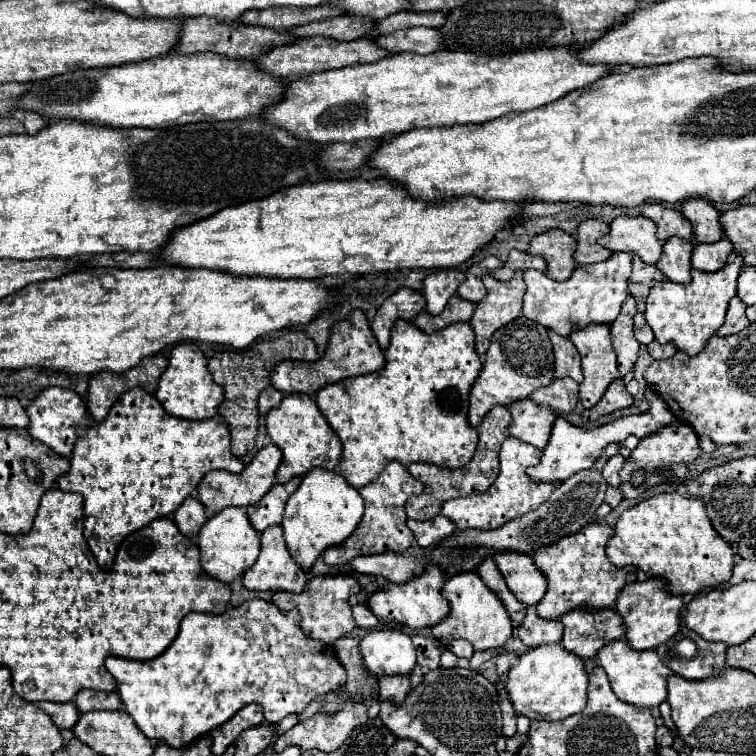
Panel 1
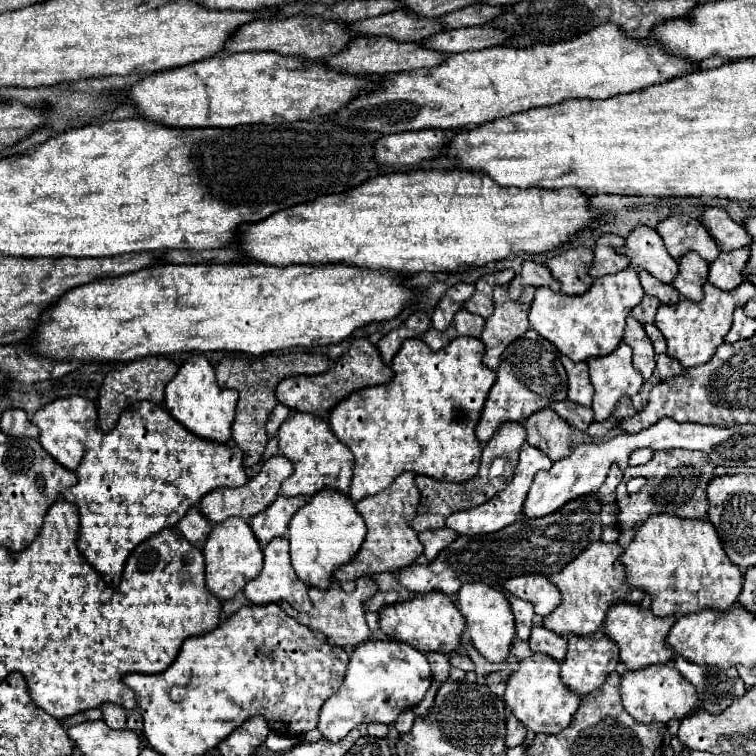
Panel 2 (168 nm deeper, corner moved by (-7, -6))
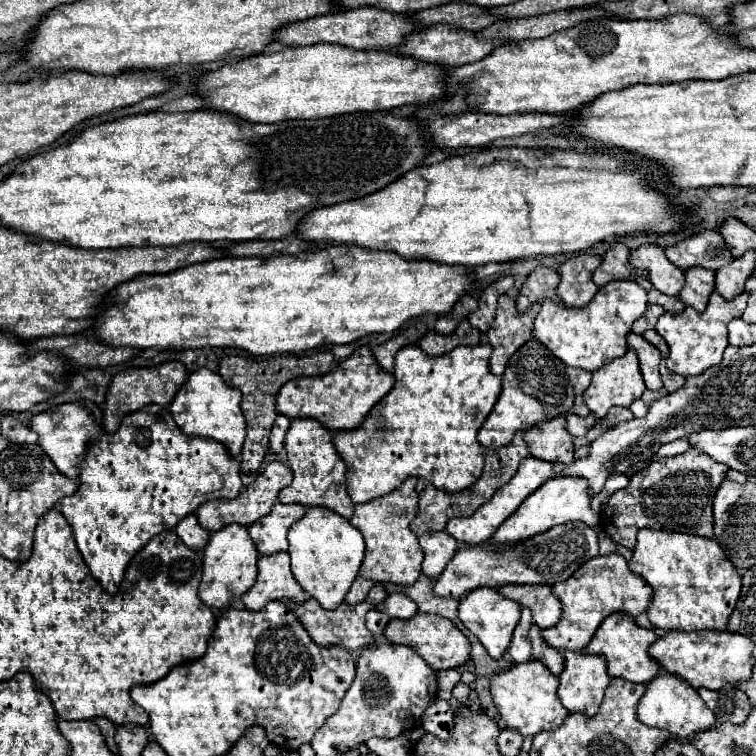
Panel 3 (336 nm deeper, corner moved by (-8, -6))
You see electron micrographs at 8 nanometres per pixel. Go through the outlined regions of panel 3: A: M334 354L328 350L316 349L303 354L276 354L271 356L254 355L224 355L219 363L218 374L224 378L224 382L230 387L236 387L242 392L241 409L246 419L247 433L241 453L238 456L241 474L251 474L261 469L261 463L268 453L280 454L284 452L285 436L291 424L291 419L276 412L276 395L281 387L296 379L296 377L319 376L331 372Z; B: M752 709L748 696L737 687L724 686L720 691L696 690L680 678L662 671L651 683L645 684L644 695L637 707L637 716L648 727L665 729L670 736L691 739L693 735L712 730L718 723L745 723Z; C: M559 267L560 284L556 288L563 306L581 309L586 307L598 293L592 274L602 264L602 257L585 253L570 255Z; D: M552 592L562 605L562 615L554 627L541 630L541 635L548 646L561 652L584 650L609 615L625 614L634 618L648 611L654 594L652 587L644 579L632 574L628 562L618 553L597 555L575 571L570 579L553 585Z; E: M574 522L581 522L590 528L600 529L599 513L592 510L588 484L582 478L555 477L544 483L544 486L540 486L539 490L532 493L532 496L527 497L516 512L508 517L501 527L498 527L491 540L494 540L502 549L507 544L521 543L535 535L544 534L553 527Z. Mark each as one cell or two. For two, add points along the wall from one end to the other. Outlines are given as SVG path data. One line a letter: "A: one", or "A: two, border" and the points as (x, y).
A: two, border (278, 413), (268, 435), (268, 450), (270, 452)
B: two, border (698, 690), (699, 697), (715, 715), (718, 722)
C: one
D: one
E: one

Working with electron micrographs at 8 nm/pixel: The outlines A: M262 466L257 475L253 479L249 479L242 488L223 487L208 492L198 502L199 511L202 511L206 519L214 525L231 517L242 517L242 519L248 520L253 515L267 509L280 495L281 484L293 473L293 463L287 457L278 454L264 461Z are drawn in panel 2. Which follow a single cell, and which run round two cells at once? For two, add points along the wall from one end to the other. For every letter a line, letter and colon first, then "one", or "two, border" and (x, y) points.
A: one

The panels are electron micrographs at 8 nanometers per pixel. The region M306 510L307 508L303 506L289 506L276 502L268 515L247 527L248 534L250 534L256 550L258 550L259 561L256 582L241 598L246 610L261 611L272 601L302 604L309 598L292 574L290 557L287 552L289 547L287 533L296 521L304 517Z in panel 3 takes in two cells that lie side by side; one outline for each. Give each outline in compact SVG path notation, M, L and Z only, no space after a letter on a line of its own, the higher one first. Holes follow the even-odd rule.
M276 502L268 515L249 525L247 531L259 556L287 552L287 533L296 521L304 517L306 510L303 506Z
M288 552L259 556L257 579L241 601L248 611L261 611L272 601L302 604L309 598L291 570Z

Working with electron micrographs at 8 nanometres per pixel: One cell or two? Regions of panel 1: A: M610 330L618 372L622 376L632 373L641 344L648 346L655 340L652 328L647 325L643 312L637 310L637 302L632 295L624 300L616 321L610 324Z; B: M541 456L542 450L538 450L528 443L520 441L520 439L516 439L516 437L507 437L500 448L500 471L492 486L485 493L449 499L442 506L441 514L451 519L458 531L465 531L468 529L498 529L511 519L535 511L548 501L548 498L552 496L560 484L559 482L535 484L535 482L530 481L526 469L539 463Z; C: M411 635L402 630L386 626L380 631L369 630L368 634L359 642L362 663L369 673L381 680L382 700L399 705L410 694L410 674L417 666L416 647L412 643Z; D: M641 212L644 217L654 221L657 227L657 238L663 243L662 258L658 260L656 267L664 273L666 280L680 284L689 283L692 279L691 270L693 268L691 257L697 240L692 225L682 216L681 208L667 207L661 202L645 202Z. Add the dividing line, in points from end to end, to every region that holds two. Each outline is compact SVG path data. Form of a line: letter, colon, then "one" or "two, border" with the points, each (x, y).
A: two, border (638, 311), (633, 317), (633, 332), (635, 338), (641, 343)
B: one
C: two, border (408, 676), (391, 674), (385, 675), (381, 680)
D: two, border (663, 244), (675, 235), (687, 240), (693, 246)

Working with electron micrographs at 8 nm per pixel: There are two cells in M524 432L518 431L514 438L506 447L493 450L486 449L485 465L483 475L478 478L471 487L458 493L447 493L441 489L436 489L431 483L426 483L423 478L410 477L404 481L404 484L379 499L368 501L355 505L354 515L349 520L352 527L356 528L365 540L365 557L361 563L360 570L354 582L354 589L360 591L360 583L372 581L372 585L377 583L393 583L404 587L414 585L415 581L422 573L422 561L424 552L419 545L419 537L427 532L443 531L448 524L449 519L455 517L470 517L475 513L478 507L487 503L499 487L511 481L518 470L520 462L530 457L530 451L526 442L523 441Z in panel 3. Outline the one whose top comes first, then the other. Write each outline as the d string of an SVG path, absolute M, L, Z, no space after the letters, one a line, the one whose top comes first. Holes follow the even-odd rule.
M518 431L506 447L493 450L486 449L483 475L478 478L471 487L458 493L447 493L436 489L431 483L426 483L423 478L417 478L417 492L419 493L419 511L410 524L412 533L420 537L427 532L443 531L449 519L455 517L470 517L478 507L487 503L499 487L511 481L518 470L520 462L530 457L530 451L526 442L523 441L524 432Z
M410 477L404 484L379 499L355 505L354 515L349 520L352 527L356 528L365 540L365 557L361 563L360 570L354 582L354 589L360 591L360 583L372 581L372 585L377 583L393 583L404 587L414 585L415 581L422 573L422 561L424 552L419 545L419 537L412 533L410 524L419 511L419 493L417 492L417 477Z

